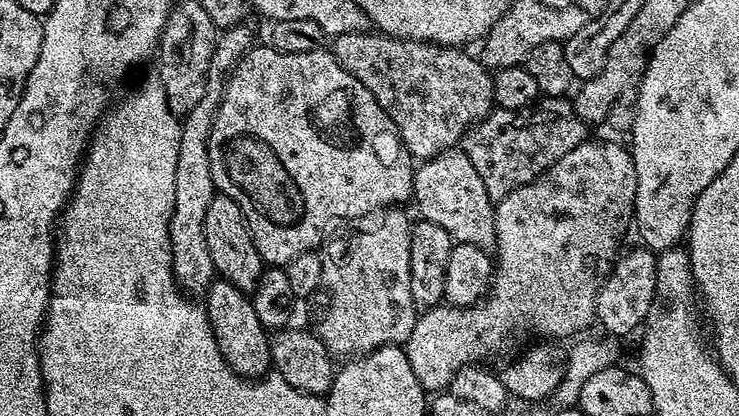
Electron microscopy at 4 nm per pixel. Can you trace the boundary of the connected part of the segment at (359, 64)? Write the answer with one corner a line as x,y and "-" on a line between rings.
376,30
347,32
331,41
330,51
345,68
386,110
390,122
398,130
408,155
417,161
433,160
442,153
455,149
463,141
465,132
478,121
488,117
494,107
492,98
493,73
480,63
471,51
460,48
443,48
441,44
427,44
424,40
399,40

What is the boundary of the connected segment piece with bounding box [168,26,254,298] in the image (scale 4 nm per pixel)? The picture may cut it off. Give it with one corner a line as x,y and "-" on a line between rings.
244,27
226,28
217,35
214,58
210,62
210,74
206,82
206,94
202,94
202,102
198,102
194,110
183,116
180,126
178,170
174,170
174,210
168,233
172,251
172,272
176,276
176,283
192,298
203,297
218,276
214,262
210,258
210,246
206,246
204,229
206,206
210,206
212,197
217,195
216,184
210,174
208,135
220,105
220,96
224,92
225,74
231,73
237,62
247,54
249,48
253,47
252,32

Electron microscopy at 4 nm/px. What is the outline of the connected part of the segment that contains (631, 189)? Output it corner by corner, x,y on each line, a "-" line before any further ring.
589,138
574,146
566,158
550,166
550,170
543,172
532,184
522,186
499,200
495,205
494,218
496,269
487,296
478,306
471,308
437,306
417,315
406,351
410,370
414,370
414,378
418,378
425,393
443,393
458,370
467,364
488,362
484,360
498,355
515,336
533,332
538,336
536,338
559,342
563,336
576,338
591,329
597,319
596,299
600,288
617,262
624,235
628,228
630,232
633,227
635,197
636,175
631,151
612,140

